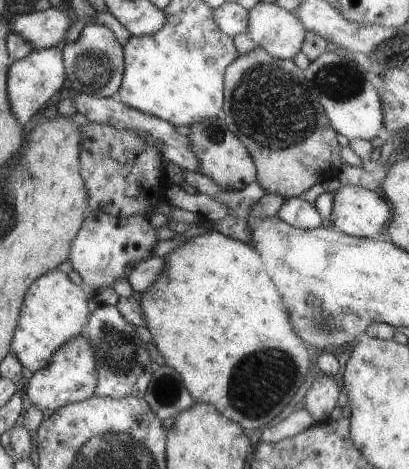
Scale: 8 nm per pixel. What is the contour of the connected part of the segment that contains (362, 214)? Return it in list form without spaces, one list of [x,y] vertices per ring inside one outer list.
[[[346,185],[340,186],[333,194],[329,224],[348,236],[371,238],[375,233],[381,231],[381,227],[385,223],[388,223],[389,215],[392,215],[392,211],[389,211],[387,203],[377,193],[367,191],[364,186],[351,187],[351,185]]]

